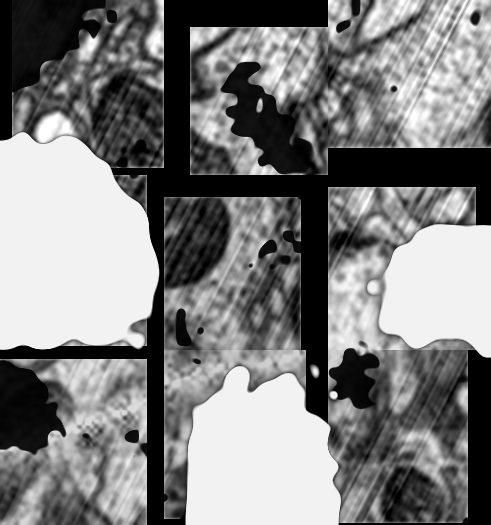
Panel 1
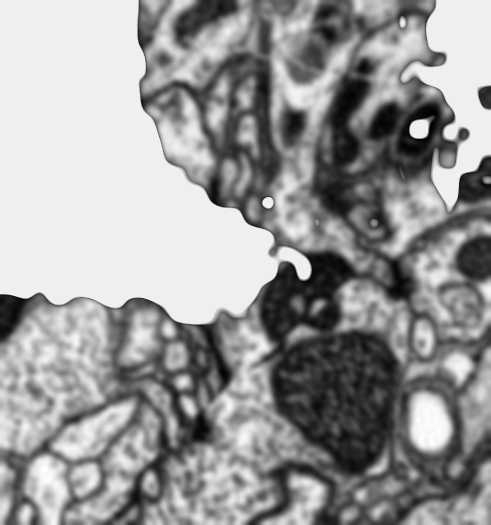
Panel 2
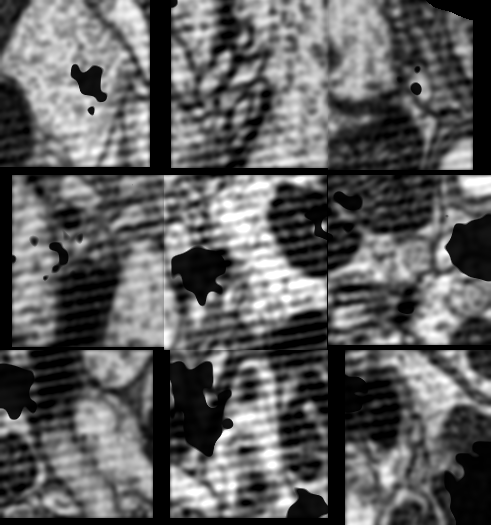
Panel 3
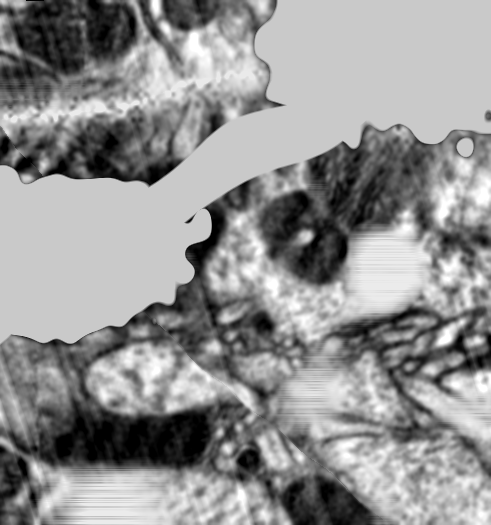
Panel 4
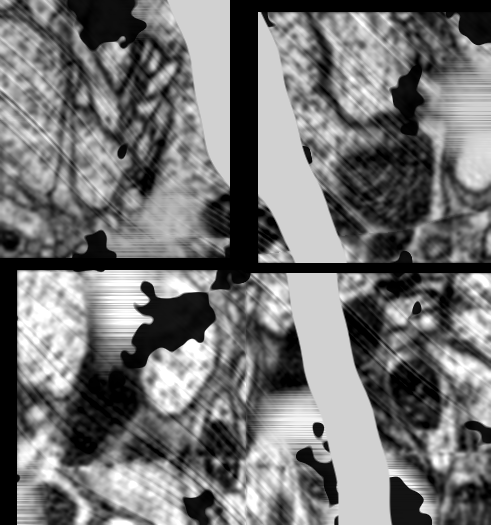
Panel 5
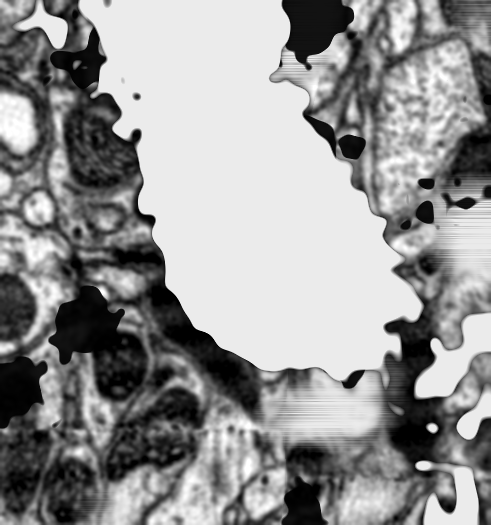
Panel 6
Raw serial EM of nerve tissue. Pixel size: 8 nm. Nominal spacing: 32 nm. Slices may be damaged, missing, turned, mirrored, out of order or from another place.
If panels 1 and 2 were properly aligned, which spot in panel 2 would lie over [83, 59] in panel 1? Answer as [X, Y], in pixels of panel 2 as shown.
[386, 497]

